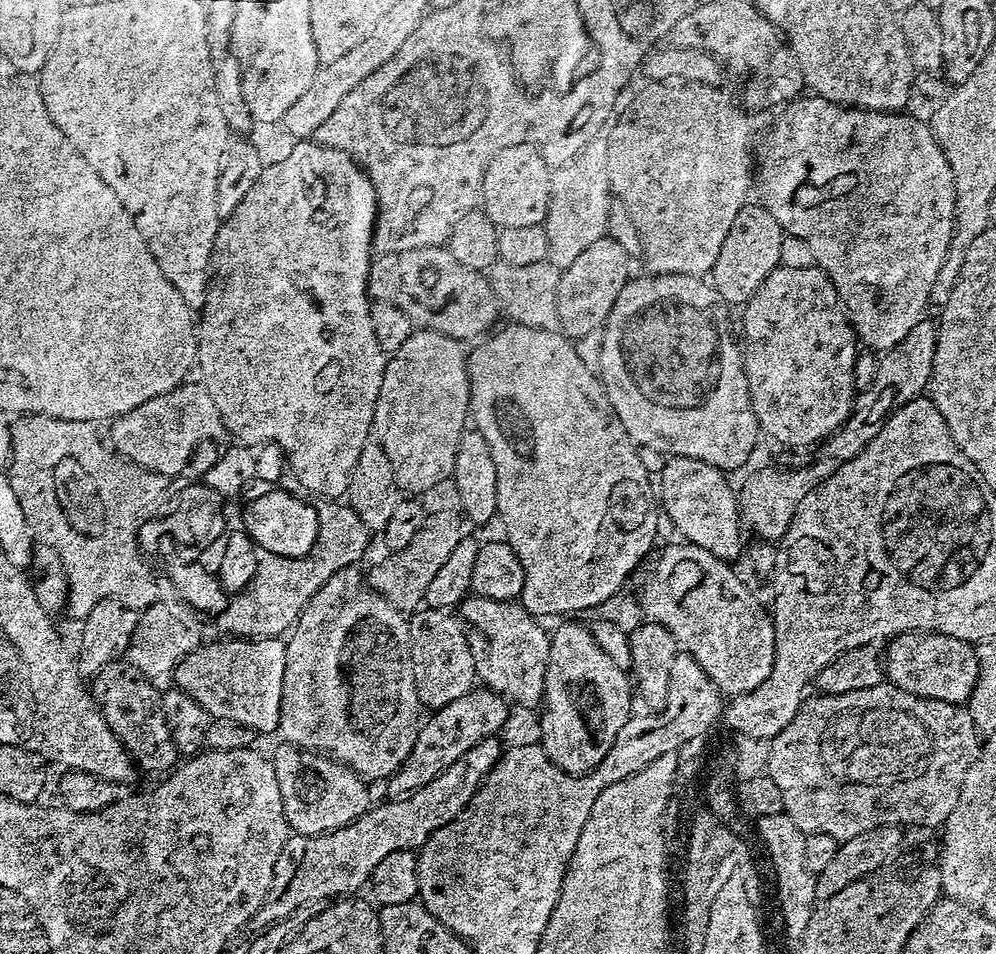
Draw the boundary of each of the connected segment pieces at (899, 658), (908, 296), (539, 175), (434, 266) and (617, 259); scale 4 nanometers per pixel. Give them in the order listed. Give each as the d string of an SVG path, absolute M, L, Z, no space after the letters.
M904 632L900 636L891 637L886 647L888 647L888 652L886 648L886 676L895 688L901 688L927 700L967 705L979 674L976 649L969 641L943 636L940 632Z
M807 94L808 96L801 95L795 100L787 101L779 109L780 112L776 116L776 121L768 128L768 133L764 137L759 137L758 147L754 152L754 180L758 185L758 192L760 188L760 196L758 196L759 203L764 205L764 209L770 214L774 214L774 222L778 222L778 226L783 228L785 233L789 236L797 236L803 238L807 244L810 245L810 251L814 253L816 259L816 267L821 268L826 275L830 278L830 282L836 287L836 293L840 295L840 303L843 304L845 312L848 314L848 320L852 323L852 328L856 331L857 341L865 349L871 350L877 354L883 354L890 351L894 346L898 346L898 342L902 342L902 338L906 338L906 334L910 334L910 330L914 330L914 326L918 326L920 320L925 319L926 313L924 312L930 308L929 300L931 298L931 291L934 289L934 284L938 279L939 271L942 270L943 263L951 250L952 237L956 233L956 176L954 170L951 168L950 162L944 153L943 147L936 140L932 127L928 122L923 120L915 120L912 116L904 116L908 114L901 114L900 112L868 112L864 108L848 108L844 104L835 104L826 98L815 94Z
M519 144L502 150L490 162L484 179L482 211L485 212L497 228L503 230L514 226L538 226L548 218L552 208L554 193L553 165L541 149L534 144Z
M447 246L377 255L368 271L368 294L372 300L398 306L417 329L429 328L461 342L479 341L497 327L496 319L502 316L502 305L491 279L478 270L470 270L470 266L462 266Z
M603 236L598 242L593 242L578 258L560 273L558 288L558 314L560 327L565 336L588 336L591 332L599 333L608 321L614 302L618 302L618 294L622 294L633 275L633 257L618 246L609 236Z

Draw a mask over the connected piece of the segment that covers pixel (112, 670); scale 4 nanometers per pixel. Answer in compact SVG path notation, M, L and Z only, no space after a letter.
M113 662L91 681L90 691L100 705L100 713L137 765L143 771L145 768L148 772L164 774L177 767L178 753L176 743L172 741L172 731L166 722L161 689L156 689L152 684L155 683L133 674L123 663Z

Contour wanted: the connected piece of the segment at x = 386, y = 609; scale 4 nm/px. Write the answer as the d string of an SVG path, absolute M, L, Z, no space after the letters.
M353 566L332 575L291 629L292 641L289 639L286 644L288 666L279 731L284 732L287 743L325 753L369 781L384 782L399 772L414 750L422 723L422 705L416 685L409 617L377 592L360 570Z

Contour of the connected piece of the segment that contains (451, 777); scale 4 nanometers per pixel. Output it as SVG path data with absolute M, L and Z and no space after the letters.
M499 735L491 736L490 738L486 738L482 742L478 742L478 746L473 746L471 750L466 750L466 754L462 758L458 758L458 762L454 762L454 766L450 766L446 770L442 772L442 774L438 774L438 778L434 778L434 782L426 782L426 786L422 786L418 790L414 790L411 794L409 794L406 798L402 798L401 800L390 800L385 799L383 801L384 804L380 804L377 806L369 807L367 812L361 814L357 820L354 822L350 822L346 825L345 828L339 828L338 830L334 830L333 832L327 832L326 834L318 834L317 836L301 836L299 834L292 834L288 837L288 842L284 847L282 854L278 862L276 863L276 883L272 885L272 895L269 896L268 900L261 906L258 914L256 915L256 919L254 921L255 927L257 929L263 930L268 929L272 925L276 924L280 920L286 919L287 916L296 916L299 913L299 908L304 908L308 903L319 905L321 902L332 902L337 898L348 898L353 894L359 893L356 892L360 887L367 885L369 881L372 879L372 875L374 874L374 870L378 870L378 862L382 862L382 858L386 858L386 854L394 854L394 850L406 850L407 848L411 848L413 850L419 850L424 847L424 843L433 836L436 831L440 828L446 826L450 822L454 822L462 815L462 813L466 810L466 806L471 800L474 798L476 791L481 788L484 784L484 779L490 775L492 772L492 767L497 764L502 755L502 747L500 748L500 739Z

